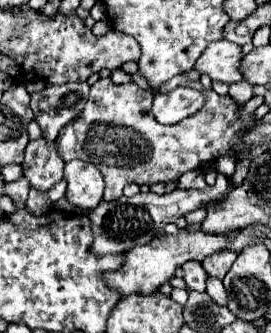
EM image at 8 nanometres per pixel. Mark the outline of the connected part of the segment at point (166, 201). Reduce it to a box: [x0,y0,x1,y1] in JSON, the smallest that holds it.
[88,174,228,256]

